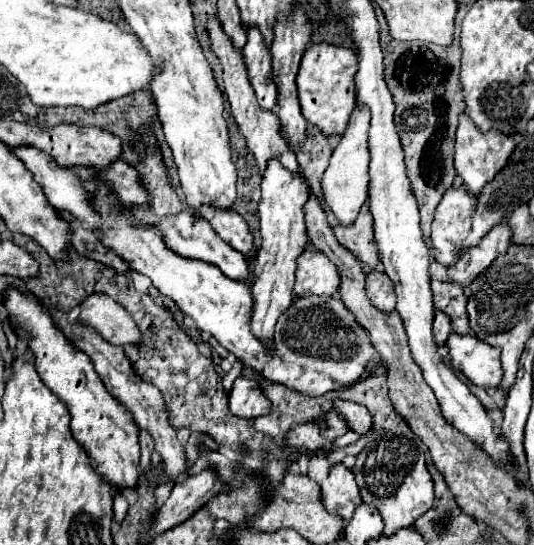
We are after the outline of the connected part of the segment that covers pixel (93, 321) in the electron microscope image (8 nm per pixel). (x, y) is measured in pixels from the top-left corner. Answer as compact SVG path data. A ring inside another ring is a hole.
M105 293L87 295L79 307L79 323L95 329L111 345L135 345L141 337L131 315Z

